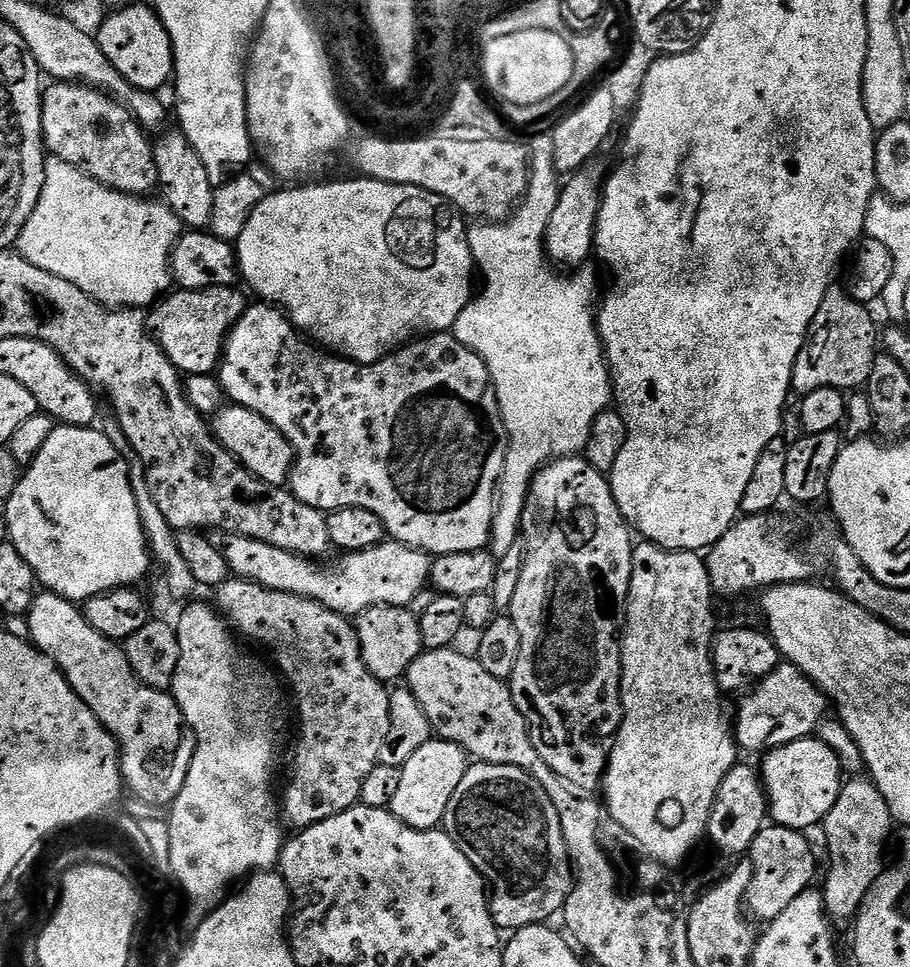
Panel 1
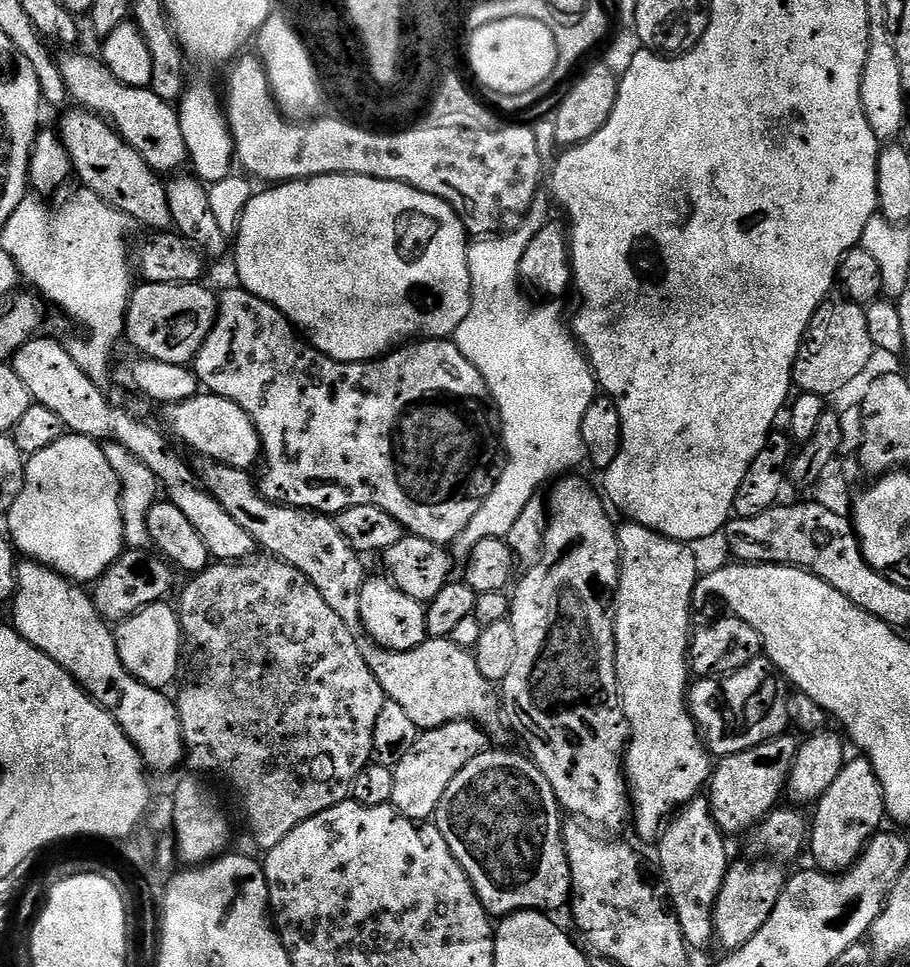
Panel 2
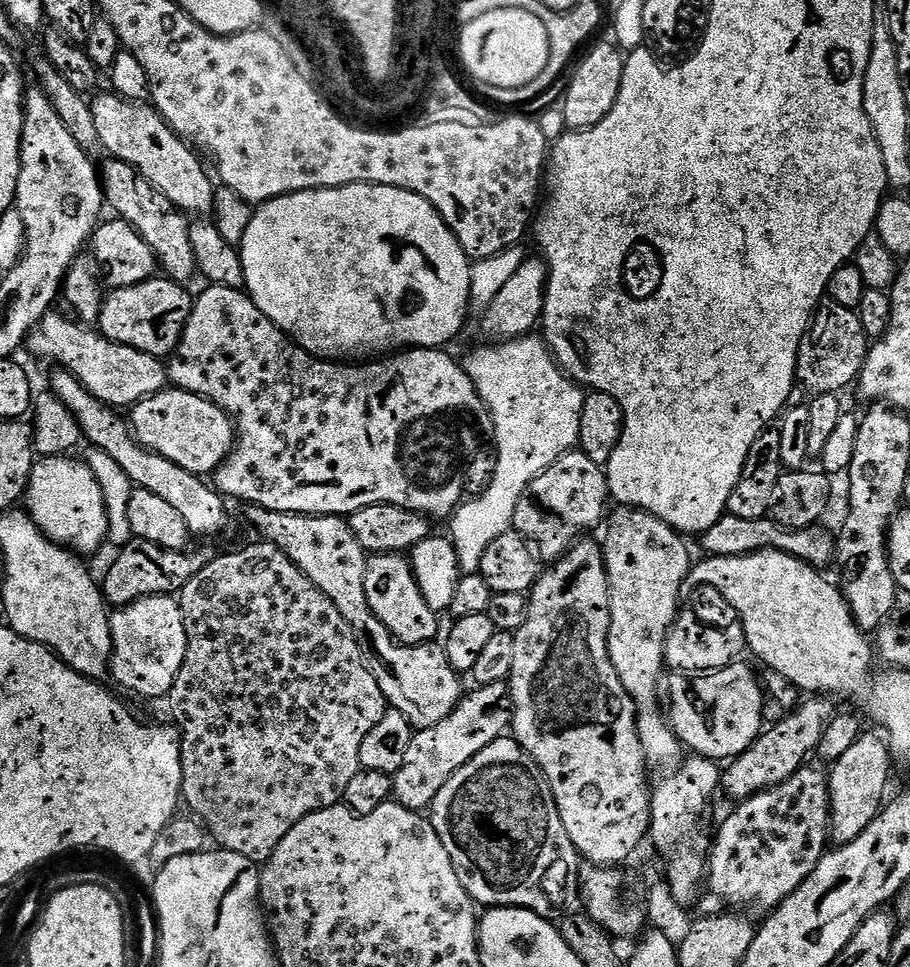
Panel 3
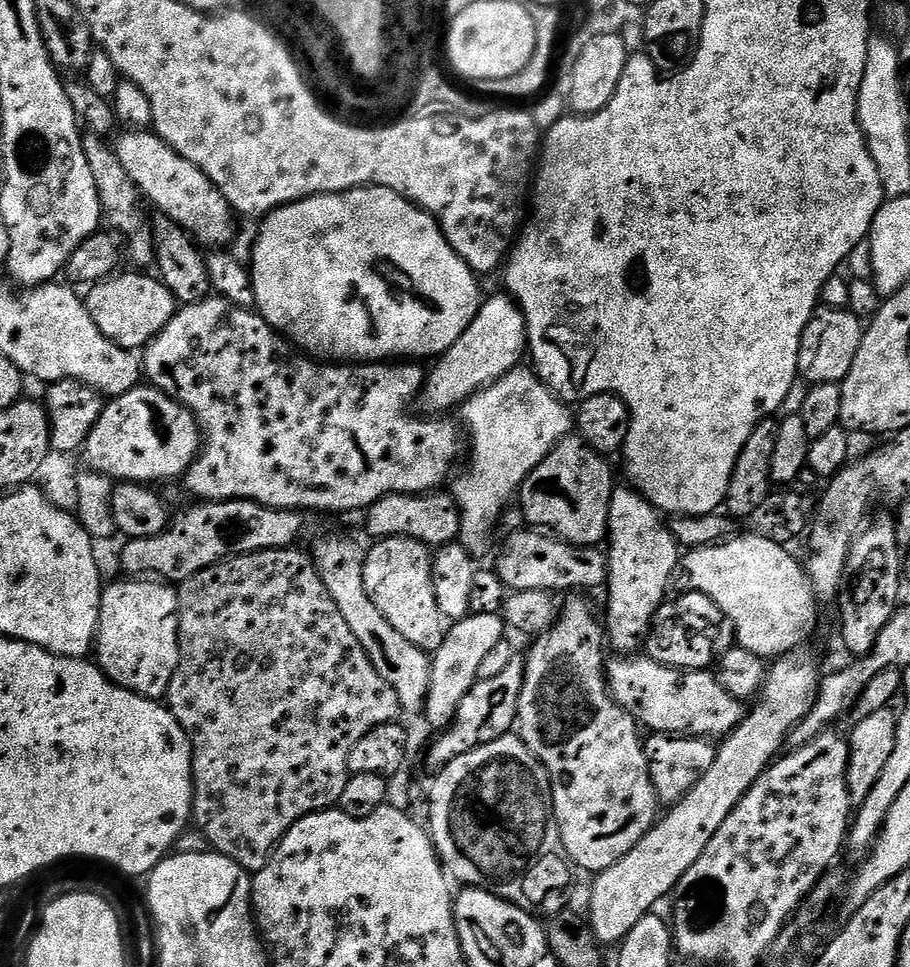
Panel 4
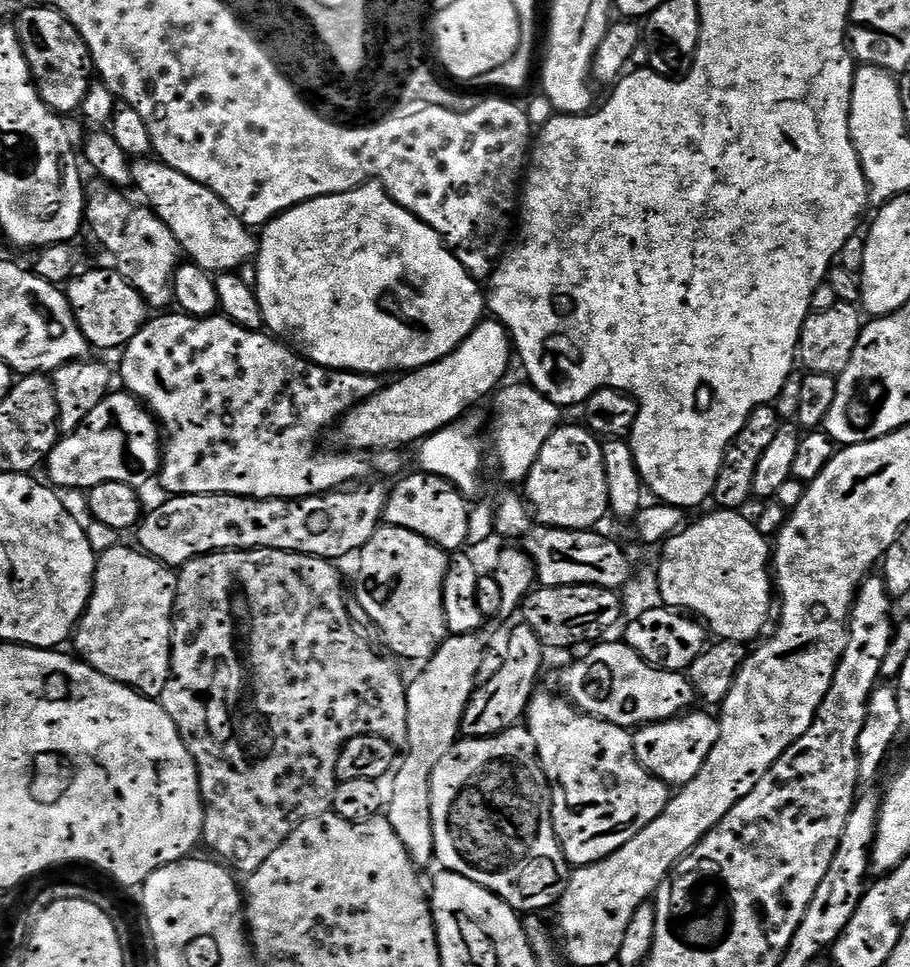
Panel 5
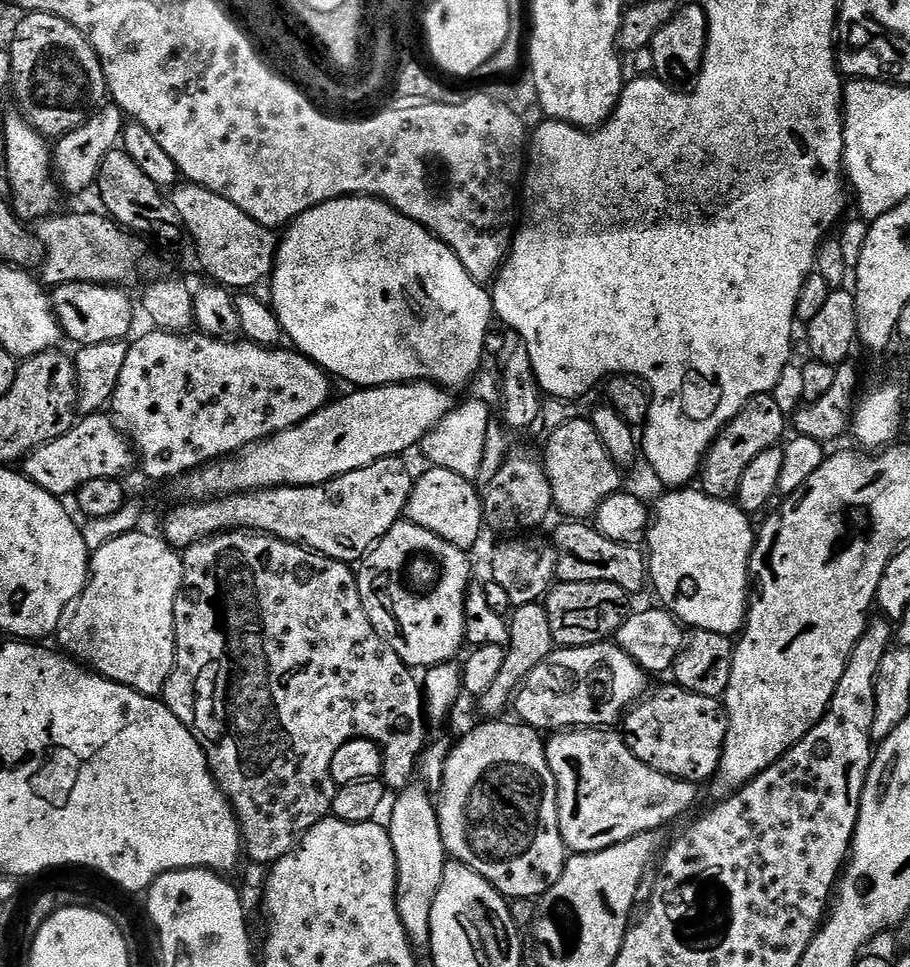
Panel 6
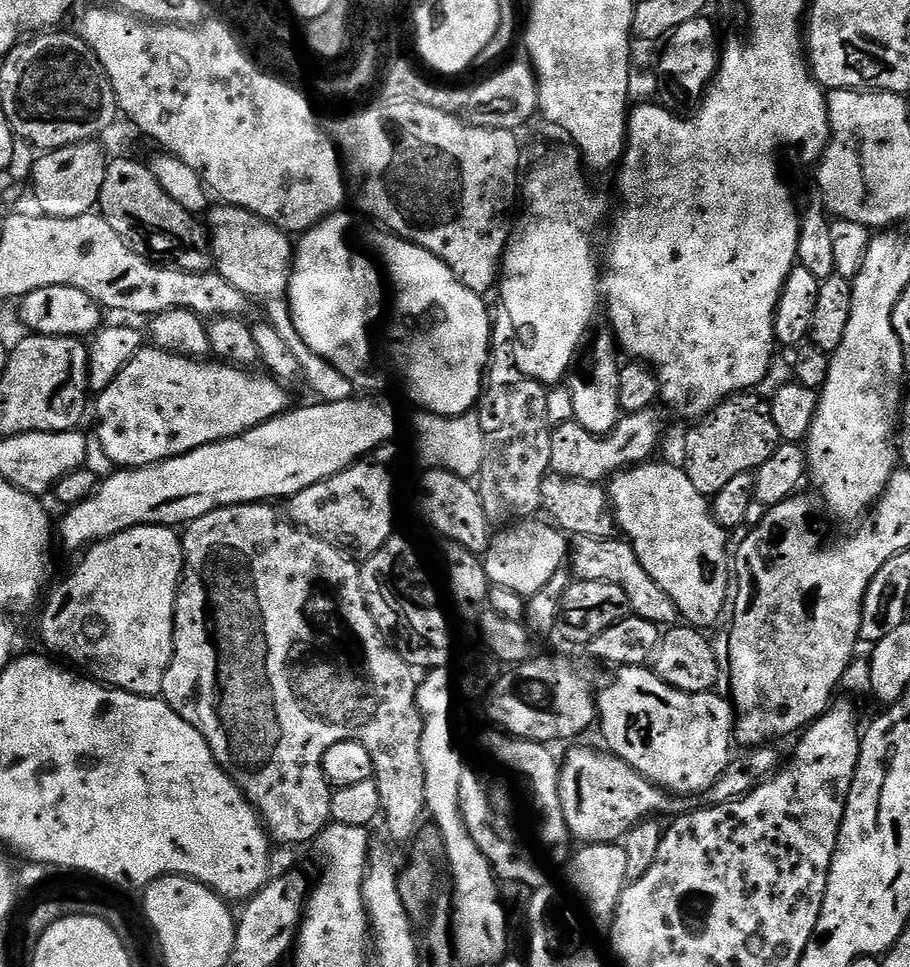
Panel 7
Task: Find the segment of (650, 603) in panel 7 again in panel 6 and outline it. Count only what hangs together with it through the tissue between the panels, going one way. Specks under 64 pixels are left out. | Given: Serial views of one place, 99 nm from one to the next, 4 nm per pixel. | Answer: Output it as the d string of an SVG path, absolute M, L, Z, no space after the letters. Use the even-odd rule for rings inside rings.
M560 522L550 544L556 552L555 579L570 582L614 582L629 594L646 584L646 556L639 547L610 542L588 522Z

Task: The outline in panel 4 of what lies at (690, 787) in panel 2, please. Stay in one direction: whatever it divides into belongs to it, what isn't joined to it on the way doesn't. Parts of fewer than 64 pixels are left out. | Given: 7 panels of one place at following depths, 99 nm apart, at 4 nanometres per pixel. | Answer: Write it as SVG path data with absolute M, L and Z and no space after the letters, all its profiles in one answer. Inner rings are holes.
M631 486L613 487L610 498L610 514L608 515L608 534L606 537L606 555L608 558L608 579L606 581L606 593L608 592L608 624L606 620L606 640L611 651L616 654L632 654L636 648L648 639L648 632L652 629L652 620L660 605L665 603L664 591L668 583L673 583L677 575L682 559L682 549L672 537L671 527L663 524L661 513L648 501L645 496L640 495Z

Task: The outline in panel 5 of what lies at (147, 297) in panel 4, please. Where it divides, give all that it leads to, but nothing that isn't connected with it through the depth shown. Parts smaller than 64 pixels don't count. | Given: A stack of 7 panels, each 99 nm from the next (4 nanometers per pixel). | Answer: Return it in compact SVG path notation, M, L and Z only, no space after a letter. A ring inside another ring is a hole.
M111 267L83 272L69 280L66 285L66 295L82 334L88 339L93 349L123 349L149 319L148 305L144 303L136 287L126 282L126 278L122 278L122 274L118 274Z

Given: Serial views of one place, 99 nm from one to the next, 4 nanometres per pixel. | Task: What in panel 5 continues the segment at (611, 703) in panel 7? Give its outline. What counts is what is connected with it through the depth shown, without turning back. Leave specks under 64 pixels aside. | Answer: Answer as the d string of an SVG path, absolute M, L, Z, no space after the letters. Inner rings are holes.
M689 711L674 720L663 720L661 724L646 724L635 729L632 745L638 762L642 762L645 770L657 776L663 784L682 786L690 782L690 778L702 770L706 758L710 758L714 742L718 742L719 719L713 713L711 716L708 712L696 711Z

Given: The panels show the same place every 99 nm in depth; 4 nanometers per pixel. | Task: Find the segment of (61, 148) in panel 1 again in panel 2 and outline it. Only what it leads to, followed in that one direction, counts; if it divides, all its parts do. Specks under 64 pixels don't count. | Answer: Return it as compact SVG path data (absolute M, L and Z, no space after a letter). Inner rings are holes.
M72 106L64 114L58 135L72 163L73 173L77 177L80 175L84 183L81 185L98 194L112 208L127 214L129 221L136 223L137 220L148 228L156 228L152 230L171 229L172 215L165 181L146 163L142 154L127 144L107 120L87 112L85 108Z

